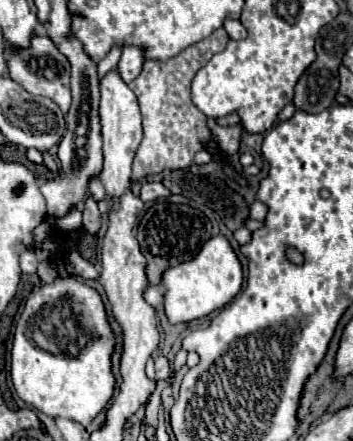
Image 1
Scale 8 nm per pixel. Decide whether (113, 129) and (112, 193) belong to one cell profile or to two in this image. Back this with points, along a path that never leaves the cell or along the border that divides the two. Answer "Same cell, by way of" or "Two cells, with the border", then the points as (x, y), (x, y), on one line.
Same cell, by way of (115, 161)

